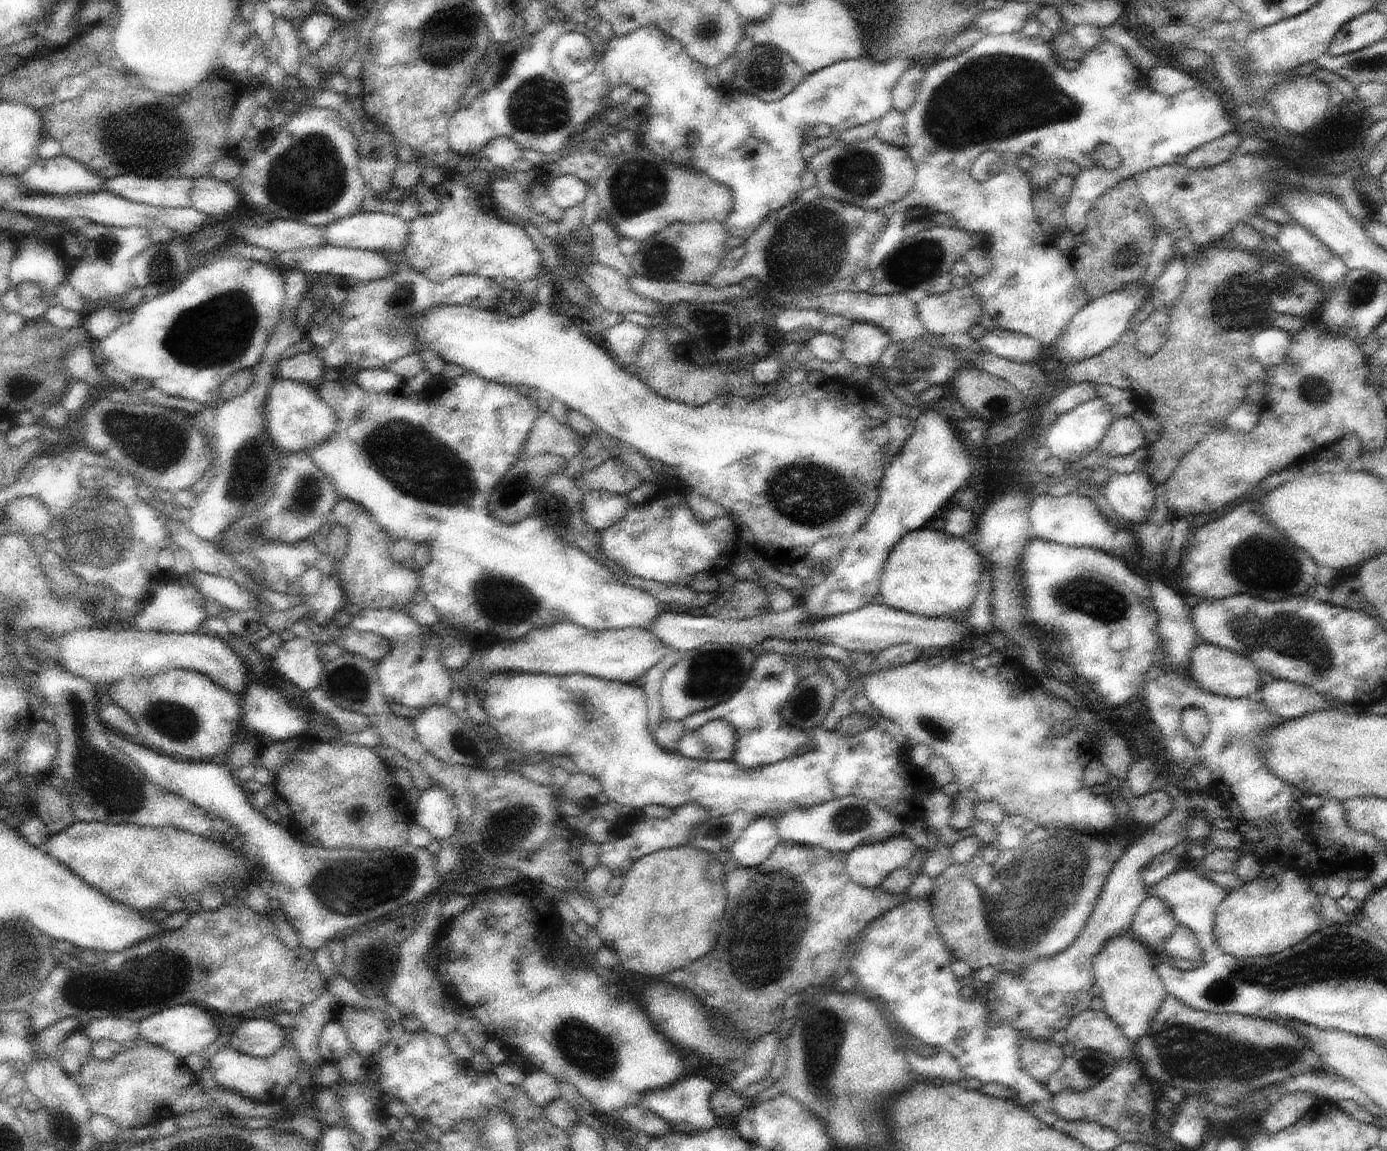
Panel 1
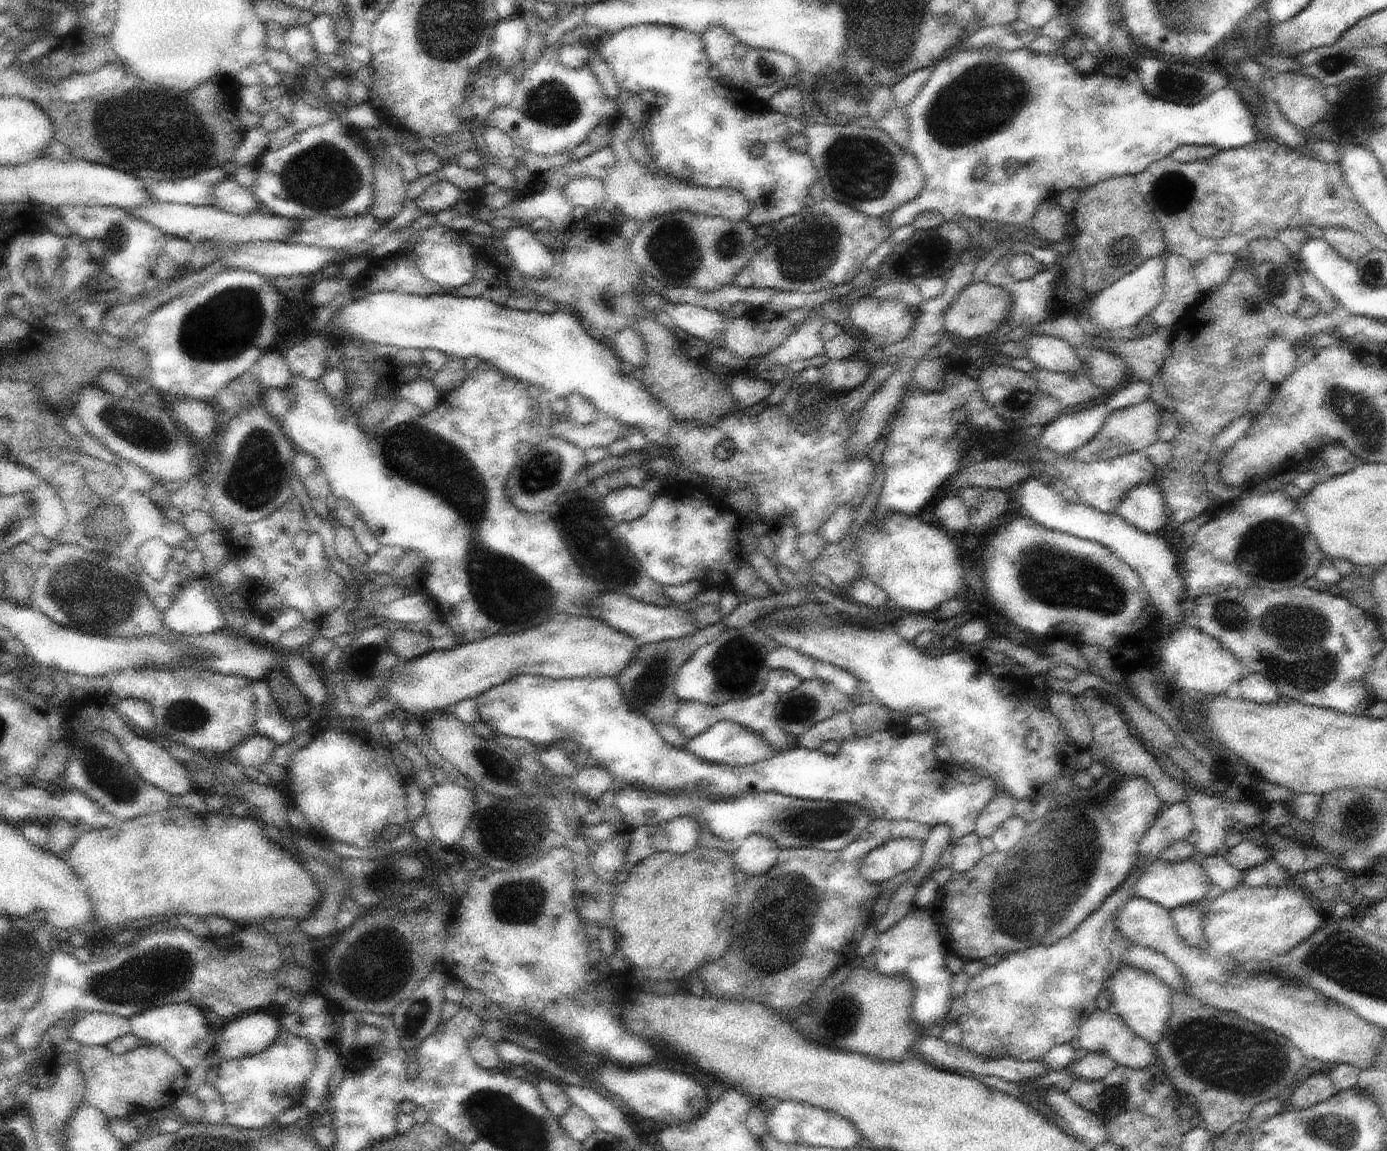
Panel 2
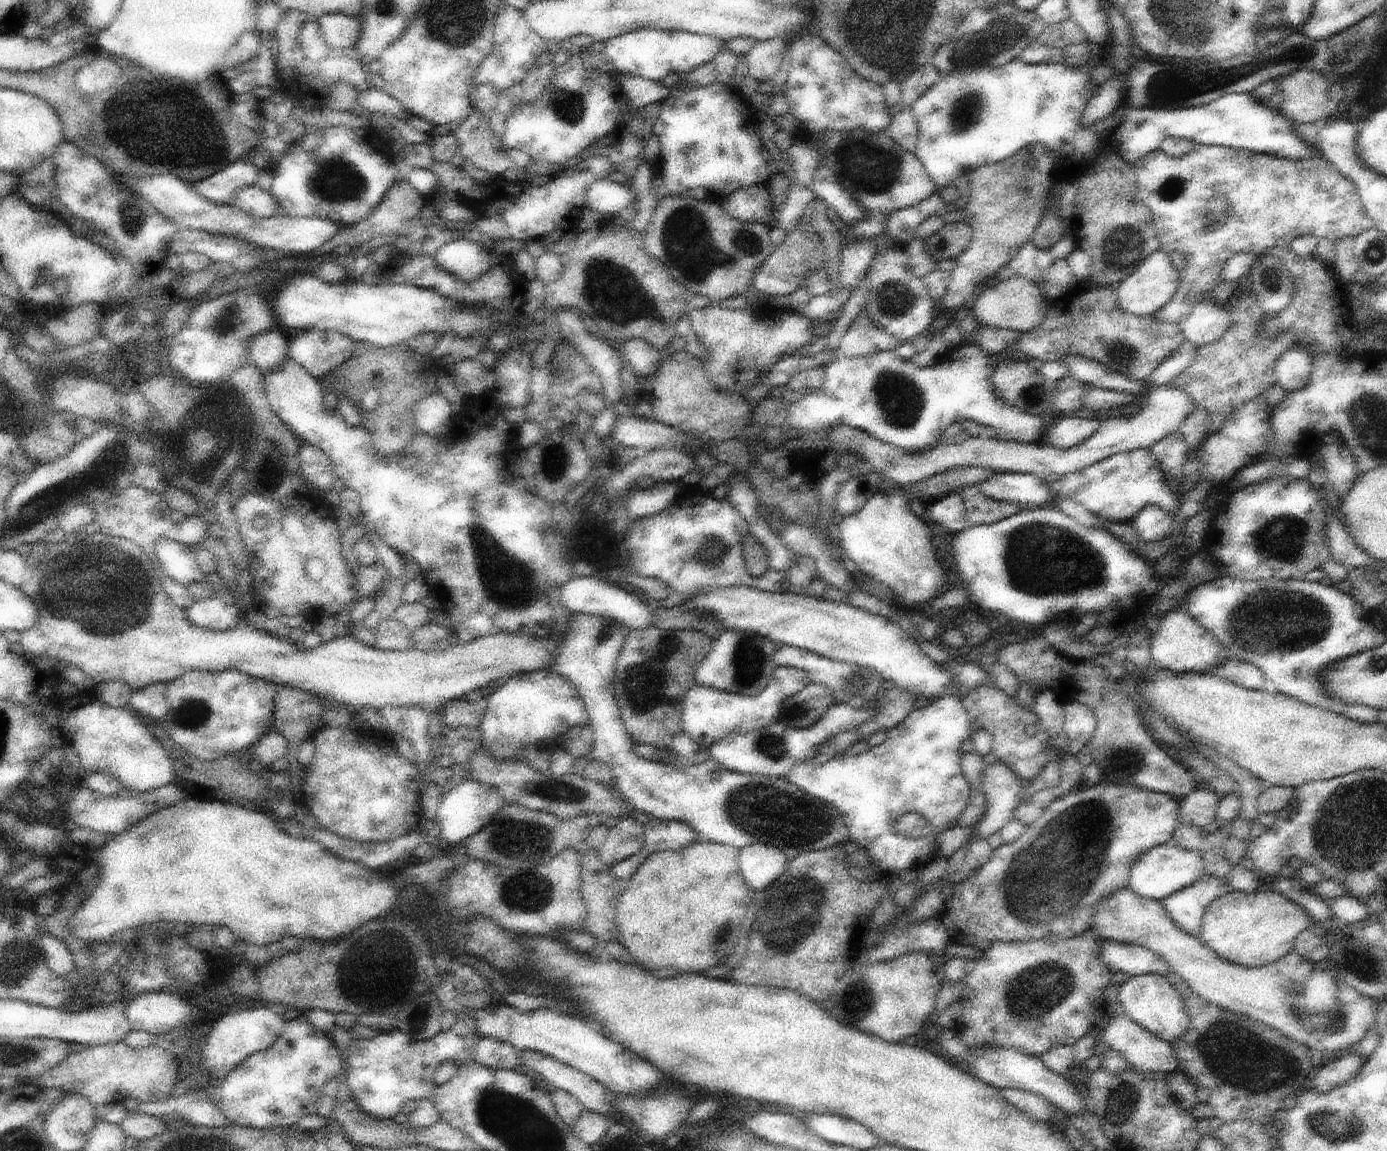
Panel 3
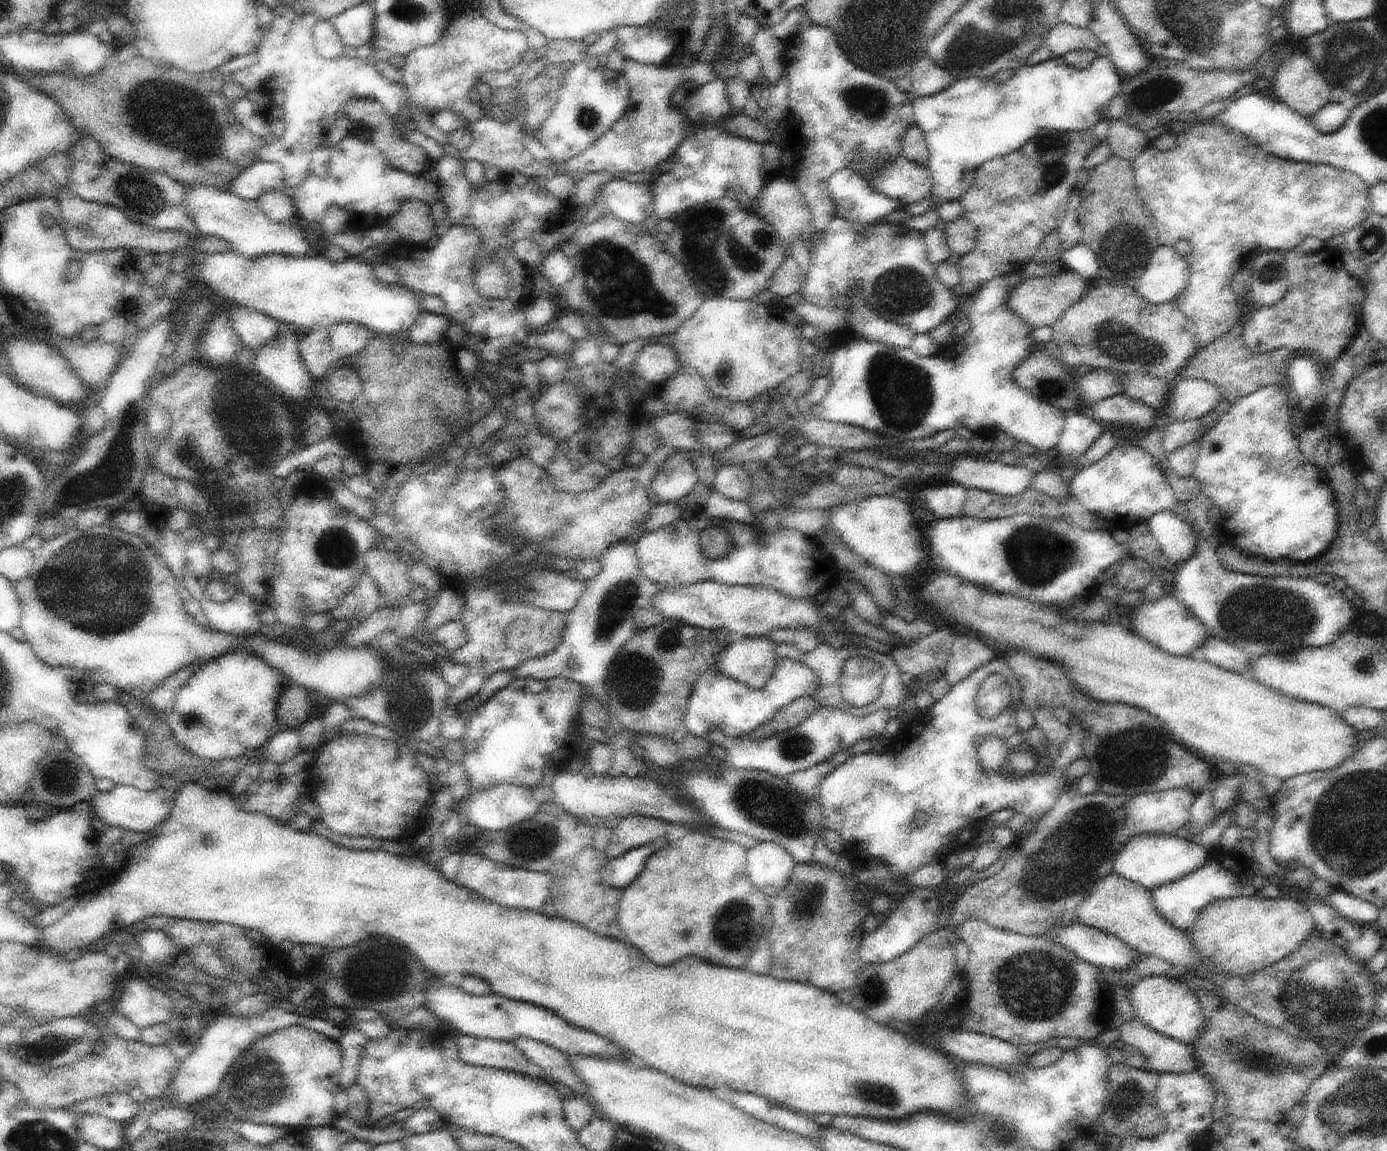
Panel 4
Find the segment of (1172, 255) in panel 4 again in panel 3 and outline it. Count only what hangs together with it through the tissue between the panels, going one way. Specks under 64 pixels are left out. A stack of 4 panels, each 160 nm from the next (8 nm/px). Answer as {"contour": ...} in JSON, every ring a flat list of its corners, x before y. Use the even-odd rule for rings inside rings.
{"contour":[[1159,248,1148,258,1145,258,1144,262,1141,262,1141,265,1128,275,1128,278,1117,285,1117,301,1120,303,1121,309,1127,310,1129,313,1141,317,1154,315,1172,300,1180,283,1181,274,1179,270,1173,265,1170,255]]}

